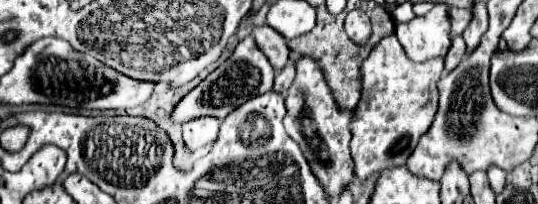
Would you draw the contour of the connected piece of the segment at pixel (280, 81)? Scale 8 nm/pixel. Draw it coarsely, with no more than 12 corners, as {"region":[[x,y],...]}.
{"region":[[289,61],[275,77],[273,89],[285,95],[293,79],[295,65]]}

